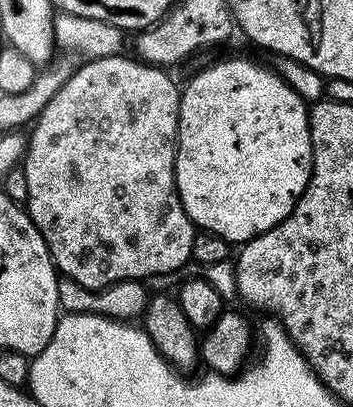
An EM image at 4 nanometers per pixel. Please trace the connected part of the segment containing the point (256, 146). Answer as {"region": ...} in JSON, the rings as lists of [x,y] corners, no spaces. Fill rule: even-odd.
{"region":[[[229,58],[226,62],[217,62],[206,70],[201,70],[189,83],[184,83],[181,91],[181,107],[179,108],[179,128],[177,129],[177,191],[181,197],[183,208],[192,220],[194,227],[202,231],[223,236],[230,244],[244,244],[261,233],[275,228],[288,217],[295,208],[296,202],[303,196],[313,174],[313,149],[311,148],[311,132],[309,131],[309,111],[307,103],[272,68],[264,70],[256,66],[249,58]]]}

